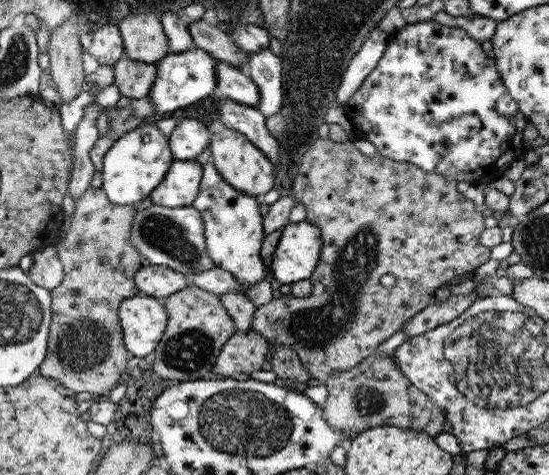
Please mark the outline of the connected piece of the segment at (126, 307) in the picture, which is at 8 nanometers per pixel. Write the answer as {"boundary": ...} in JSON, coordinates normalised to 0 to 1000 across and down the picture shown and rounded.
{"boundary":[[[251,621],[215,646],[226,726],[244,752],[275,754],[302,697],[304,655],[286,627]]]}

